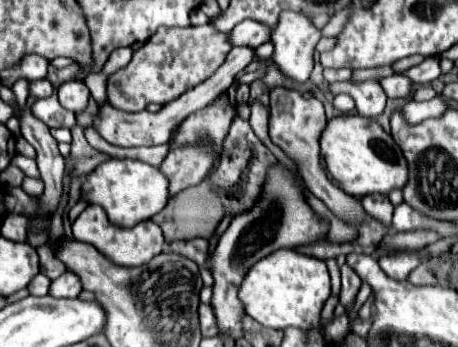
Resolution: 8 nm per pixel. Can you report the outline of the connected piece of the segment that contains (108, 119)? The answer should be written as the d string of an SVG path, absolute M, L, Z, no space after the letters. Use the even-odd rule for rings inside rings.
M233 47L227 53L227 59L223 61L223 65L203 83L199 83L197 87L193 87L191 91L183 93L179 99L163 105L161 111L151 113L151 111L139 111L139 113L127 113L127 111L119 111L115 107L111 107L109 103L105 103L103 107L99 107L99 111L93 115L93 127L95 131L111 145L119 145L119 147L139 147L139 145L161 145L167 143L171 137L171 131L175 125L179 125L187 115L203 109L205 105L209 105L213 99L217 99L223 91L227 91L235 79L235 75L239 71L243 71L251 59L253 59L255 51L249 47Z

